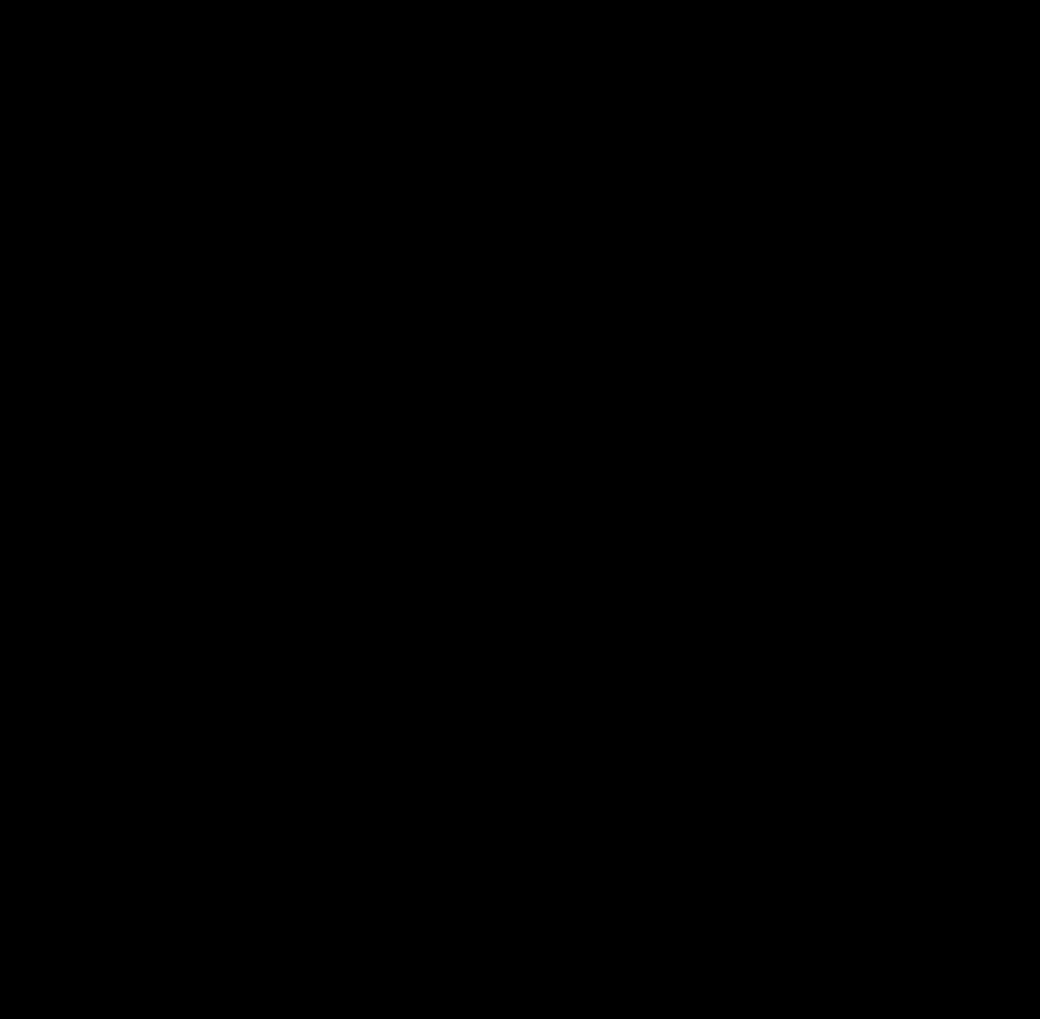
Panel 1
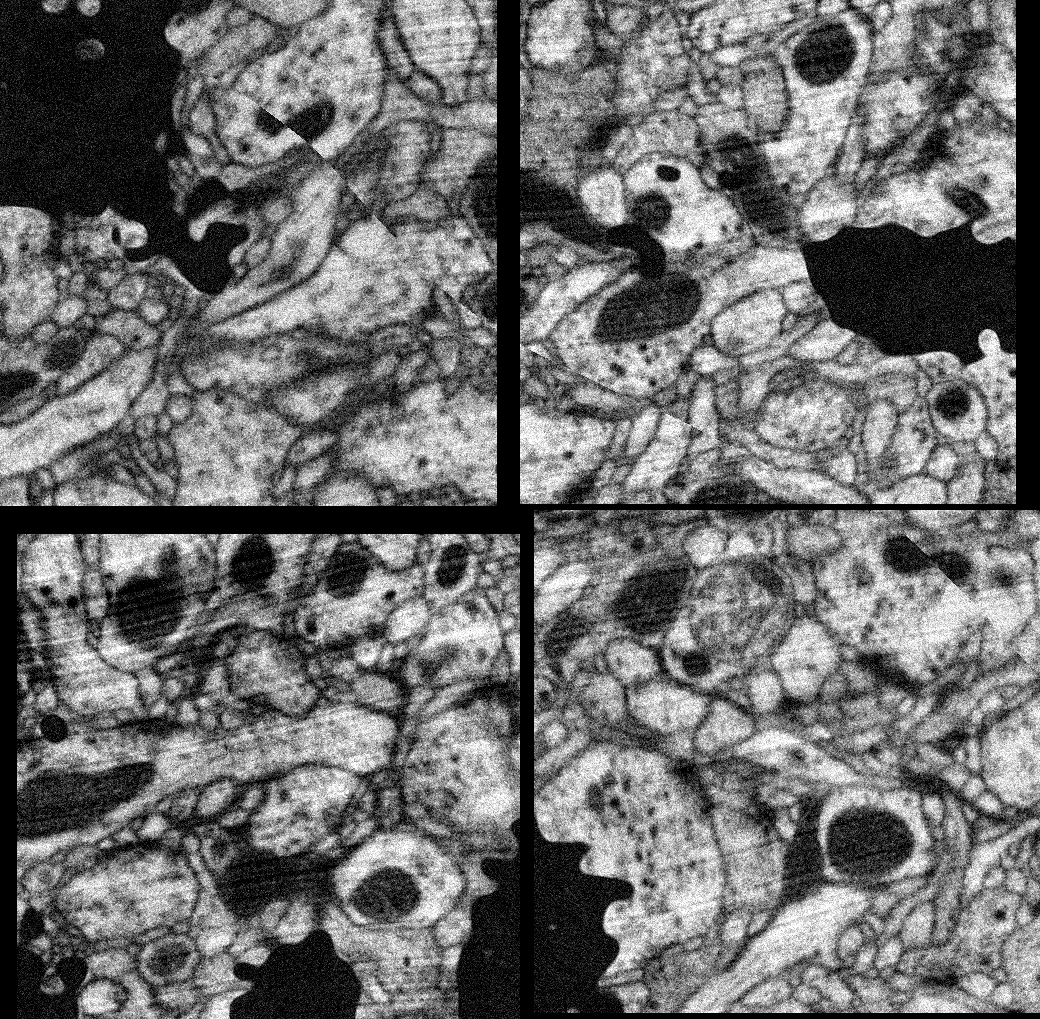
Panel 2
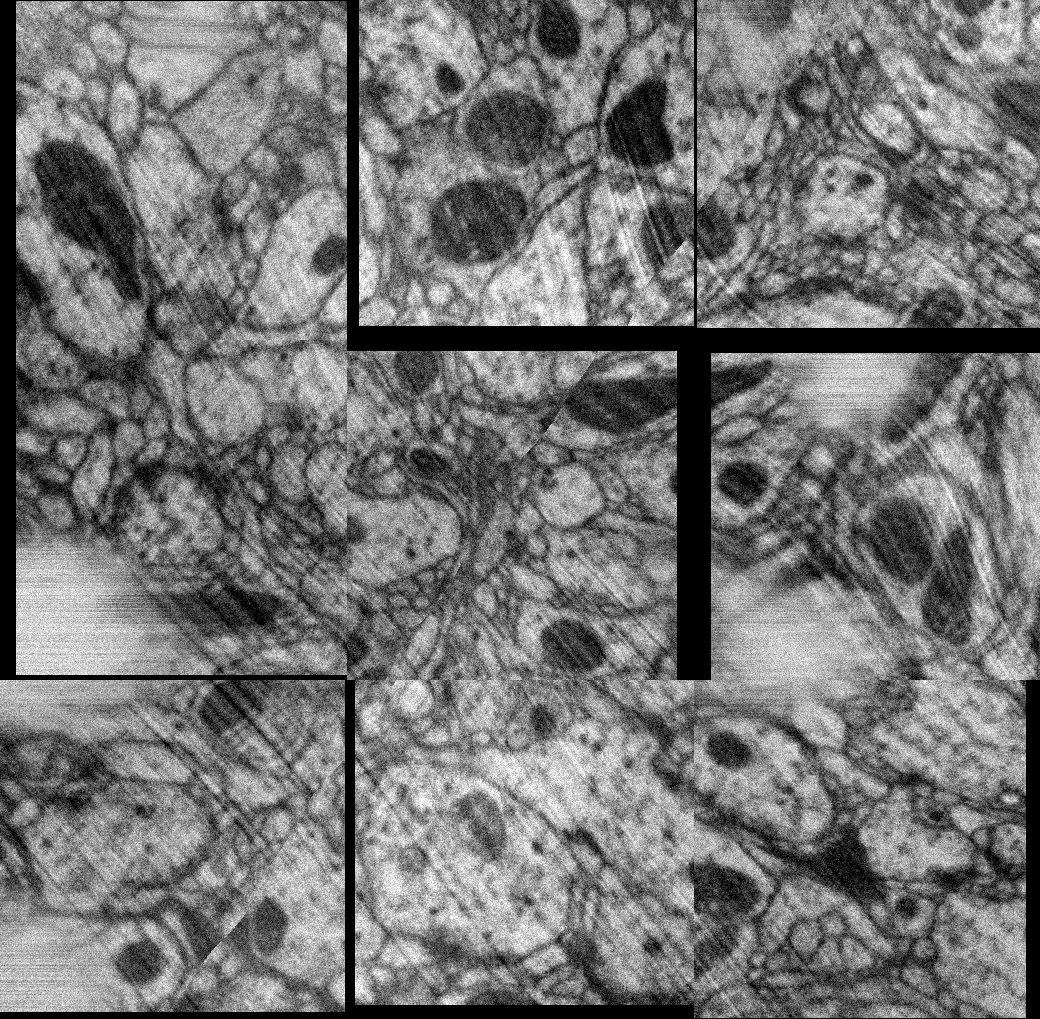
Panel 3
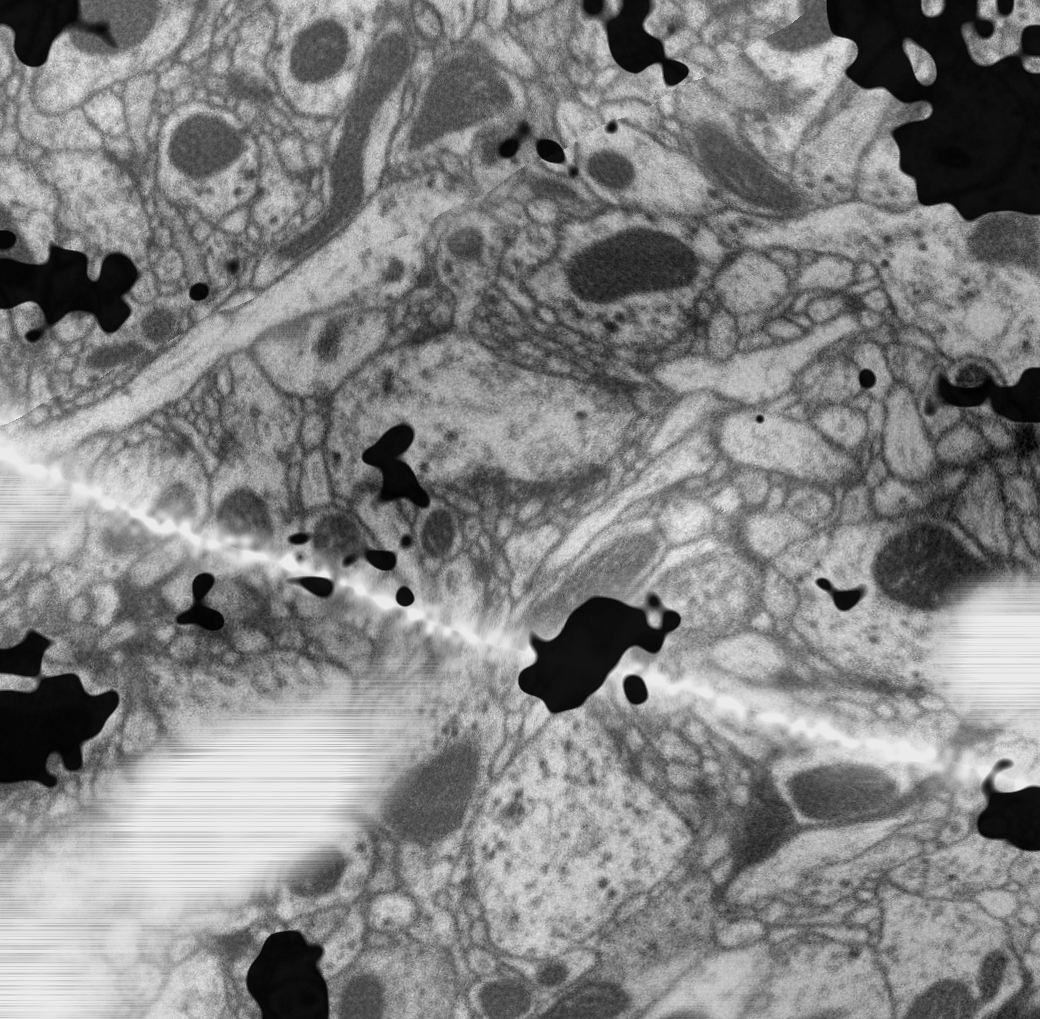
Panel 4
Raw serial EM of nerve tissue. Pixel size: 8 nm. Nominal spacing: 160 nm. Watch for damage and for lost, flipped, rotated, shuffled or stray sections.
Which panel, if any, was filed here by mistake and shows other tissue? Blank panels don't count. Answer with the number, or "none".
none

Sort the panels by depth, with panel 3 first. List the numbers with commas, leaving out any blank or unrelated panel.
3, 2, 4

